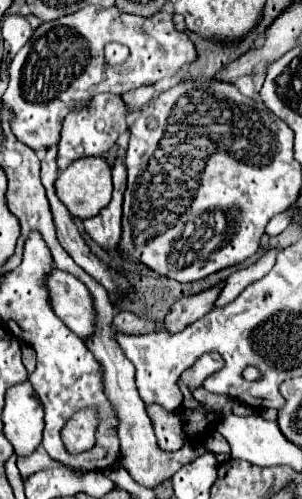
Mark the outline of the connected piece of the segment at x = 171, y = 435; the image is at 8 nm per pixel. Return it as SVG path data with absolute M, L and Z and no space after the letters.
M148 404L148 416L150 416L154 432L158 436L160 448L180 450L182 444L186 442L186 434L182 430L180 418L174 412L162 408L160 404Z

